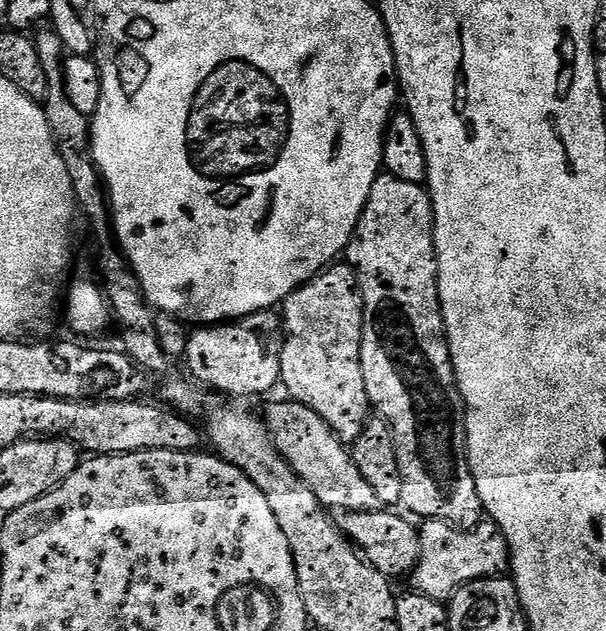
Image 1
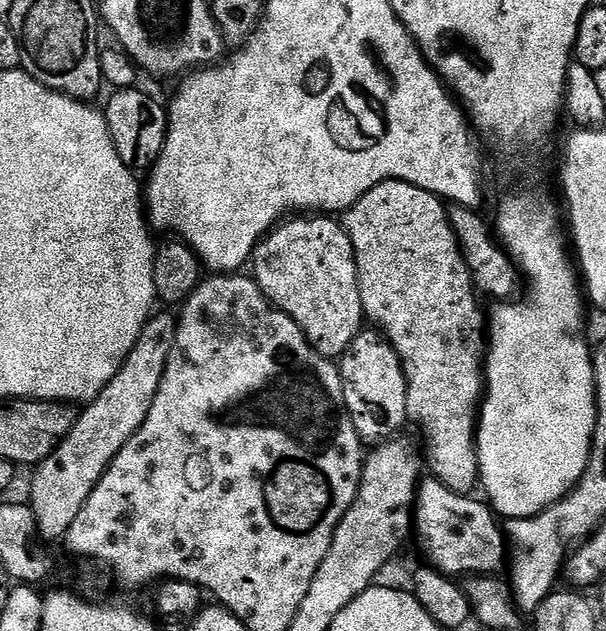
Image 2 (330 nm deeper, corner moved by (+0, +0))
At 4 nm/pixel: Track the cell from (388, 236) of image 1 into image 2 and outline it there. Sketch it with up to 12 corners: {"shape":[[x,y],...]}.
{"shape":[[440,197],[342,223],[431,475],[472,496],[486,312]]}

